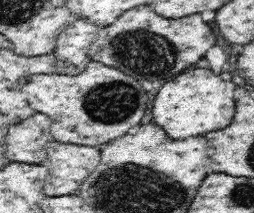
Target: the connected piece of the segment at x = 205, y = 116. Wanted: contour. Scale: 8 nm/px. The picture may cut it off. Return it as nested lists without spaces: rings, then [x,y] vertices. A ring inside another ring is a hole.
[[[192,69],[168,81],[154,99],[154,121],[166,129],[172,139],[186,139],[192,135],[204,135],[208,131],[224,129],[234,117],[234,83],[222,81],[210,69]]]

